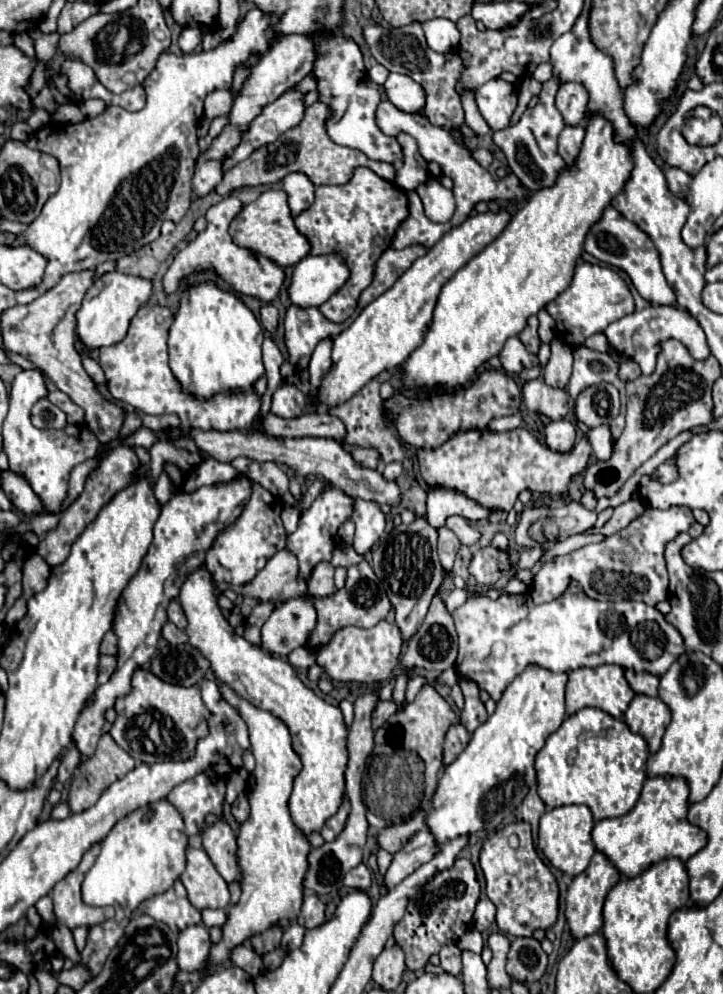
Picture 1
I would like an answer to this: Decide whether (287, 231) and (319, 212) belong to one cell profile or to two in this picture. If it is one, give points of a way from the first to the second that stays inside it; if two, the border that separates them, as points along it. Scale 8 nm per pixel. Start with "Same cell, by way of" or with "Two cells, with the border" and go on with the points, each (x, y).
Two cells, with the border (295, 217), (297, 230), (303, 236), (306, 236), (307, 240), (311, 243), (310, 253)

